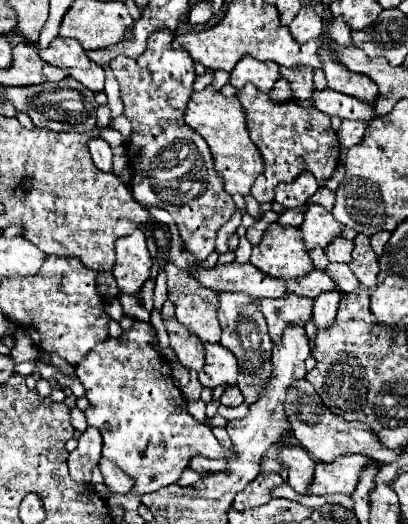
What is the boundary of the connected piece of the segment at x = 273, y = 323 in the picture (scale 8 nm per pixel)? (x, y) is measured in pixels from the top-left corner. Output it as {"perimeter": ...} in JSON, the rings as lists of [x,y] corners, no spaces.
{"perimeter":[[[283,295],[281,299],[259,299],[259,311],[267,319],[269,335],[273,343],[281,343],[287,327],[305,327],[313,315],[313,299],[299,295]]]}

